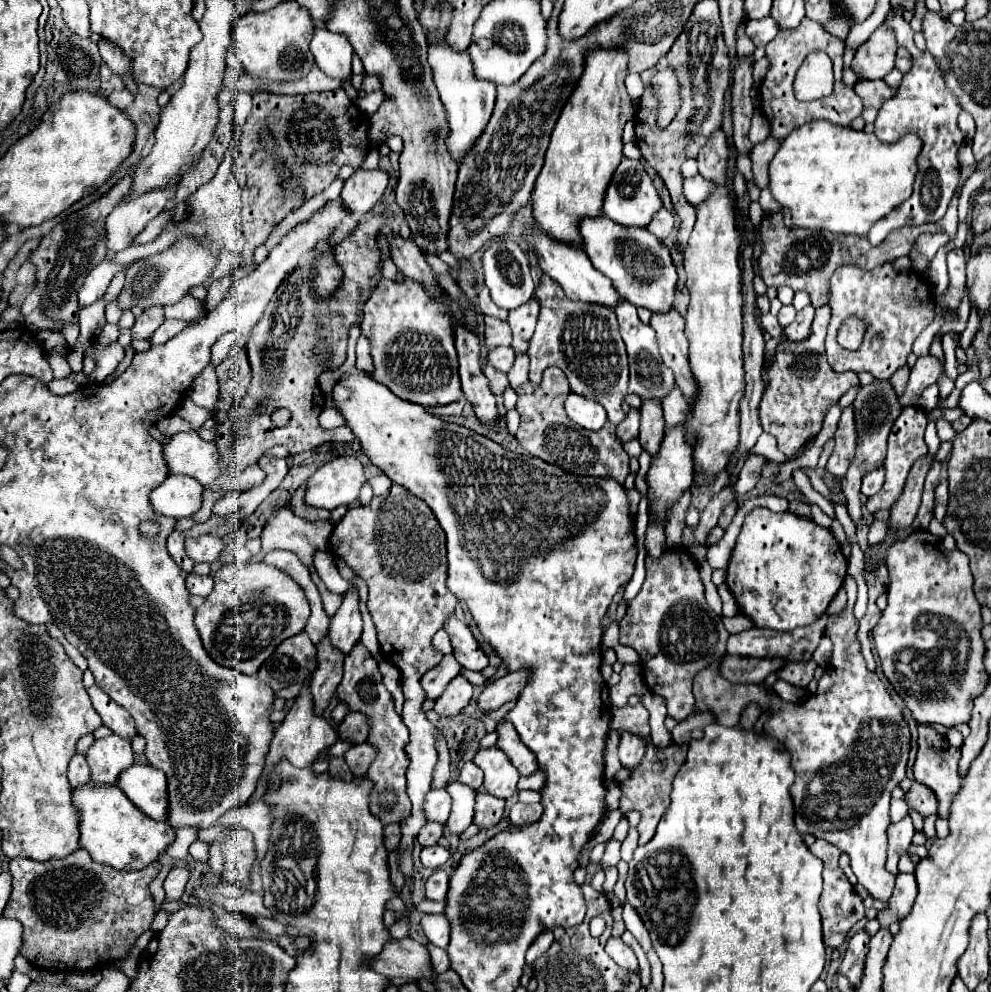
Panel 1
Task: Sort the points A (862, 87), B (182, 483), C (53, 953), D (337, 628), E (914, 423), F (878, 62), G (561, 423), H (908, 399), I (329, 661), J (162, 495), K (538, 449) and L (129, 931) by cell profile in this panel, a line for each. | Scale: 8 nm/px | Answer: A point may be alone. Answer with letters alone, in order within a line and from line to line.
A
B J
C L
D
E
F
G K
H
I

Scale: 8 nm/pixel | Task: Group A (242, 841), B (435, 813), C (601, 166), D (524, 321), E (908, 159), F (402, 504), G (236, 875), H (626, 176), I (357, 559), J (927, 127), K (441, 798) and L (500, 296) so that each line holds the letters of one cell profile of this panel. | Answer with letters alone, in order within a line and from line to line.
A G
B K
C
D
E
F I
H
J
L

